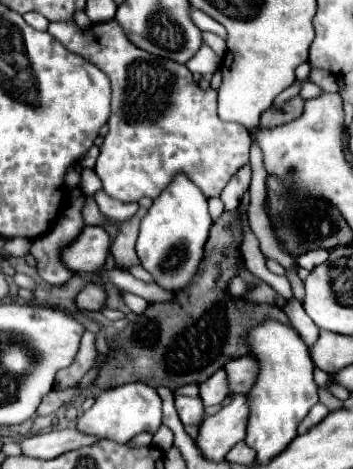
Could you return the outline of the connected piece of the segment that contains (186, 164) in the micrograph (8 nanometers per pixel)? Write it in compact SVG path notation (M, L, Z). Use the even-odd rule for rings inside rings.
M55 21L49 23L49 33L59 39L69 51L77 55L87 55L88 61L95 64L107 73L113 87L113 101L111 101L111 117L109 117L109 133L105 137L105 143L101 145L101 155L95 165L95 173L103 181L103 191L119 199L123 203L139 201L141 197L155 199L177 175L187 175L197 187L201 187L201 193L209 197L219 197L223 187L229 183L229 179L249 163L249 145L251 137L239 123L225 123L217 115L217 95L215 89L203 91L195 81L191 71L175 61L153 57L151 53L135 47L127 37L125 31L119 27L119 23L107 21L107 23L94 26L94 38L89 31L83 31L73 23L67 21ZM155 99L155 109L147 109L147 103Z

